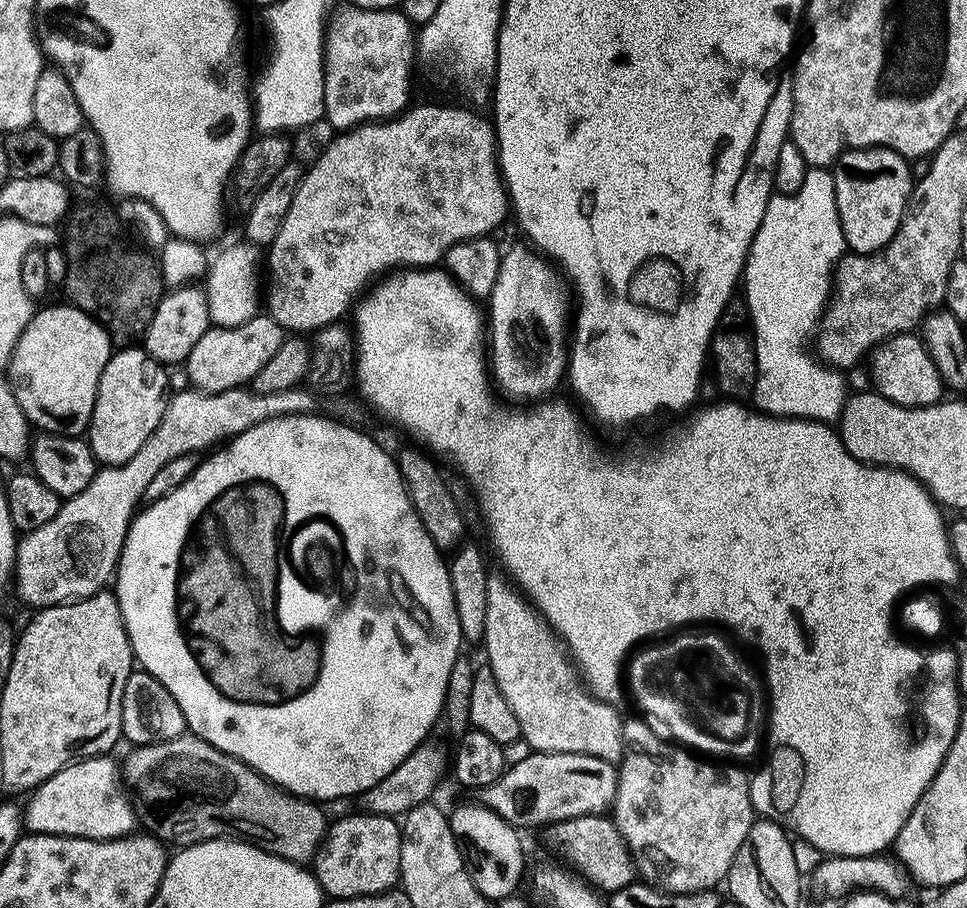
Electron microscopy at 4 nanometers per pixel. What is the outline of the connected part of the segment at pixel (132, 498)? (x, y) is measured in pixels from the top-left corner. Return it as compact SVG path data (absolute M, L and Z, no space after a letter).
M248 386L221 392L187 391L180 392L177 396L175 393L169 399L162 414L162 422L158 422L154 434L150 434L150 438L142 442L142 450L138 450L138 454L134 454L130 462L101 467L90 482L90 486L86 486L86 490L78 494L67 497L61 503L58 514L54 514L54 518L50 518L46 526L38 526L38 530L23 533L19 537L16 545L14 588L20 591L20 596L26 603L48 608L51 604L67 604L101 591L107 585L104 583L107 580L109 583L113 579L116 565L120 562L120 552L124 549L124 539L128 528L132 525L132 517L136 515L144 500L146 486L150 486L152 479L158 475L158 470L174 462L174 458L200 454L203 448L215 449L232 437L240 436L254 425L266 422L270 418L317 411L317 397L304 386L282 390L278 394L258 394Z

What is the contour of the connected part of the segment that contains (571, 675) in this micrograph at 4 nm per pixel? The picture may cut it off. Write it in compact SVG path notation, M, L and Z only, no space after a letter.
M492 574L488 577L488 586L486 588L486 626L484 627L482 647L484 647L485 654L488 655L486 667L492 671L494 678L498 678L498 686L501 687L502 694L506 697L506 702L510 702L510 710L514 710L514 714L518 718L518 726L520 727L523 743L528 743L529 745L527 747L529 749L538 752L569 752L570 754L597 756L603 760L611 760L613 762L619 761L626 748L622 723L620 724L621 713L613 708L611 704L592 695L591 691L586 687L585 681L582 679L581 673L578 671L568 649L565 648L564 641L557 636L553 628L548 625L548 621L541 616L539 610L537 610L531 600L516 587L515 583L513 583L507 575L499 575L500 576L496 576L496 574Z

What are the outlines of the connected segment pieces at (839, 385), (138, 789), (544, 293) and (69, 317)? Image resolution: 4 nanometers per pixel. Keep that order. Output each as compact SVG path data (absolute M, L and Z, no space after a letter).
M808 168L805 173L800 180L800 189L793 196L776 194L768 201L756 237L752 239L748 261L744 264L742 299L748 305L750 331L756 341L755 407L769 416L832 422L844 409L846 391L840 377L843 375L813 355L810 341L815 337L820 318L828 306L836 264L846 255L846 245L831 171L828 168Z
M191 734L170 738L170 742L138 744L127 750L124 764L122 760L122 780L134 801L139 823L143 827L145 824L148 827L145 829L165 845L189 848L191 844L207 840L235 838L292 864L304 866L315 861L330 827L329 817L324 817L319 803L293 796L266 777L259 776L253 768L246 766L246 762Z
M523 247L509 252L507 249L501 255L498 282L494 282L494 290L486 297L490 376L495 387L499 391L501 388L512 402L540 402L551 397L566 376L570 288L565 277L541 253Z
M67 302L52 304L49 308L33 311L32 320L22 330L14 346L14 354L6 369L6 379L12 387L18 406L22 406L24 416L33 429L44 434L79 437L87 429L94 402L98 394L98 382L102 370L112 356L114 345L108 337L108 331L93 316L88 316L82 309L74 308Z

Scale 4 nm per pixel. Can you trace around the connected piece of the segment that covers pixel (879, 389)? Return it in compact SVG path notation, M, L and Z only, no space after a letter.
M903 332L897 336L891 336L888 340L883 340L881 344L877 344L872 349L871 360L871 387L878 394L882 394L882 398L890 398L890 402L894 402L898 406L921 408L922 406L939 404L945 395L946 389L942 378L919 335Z

